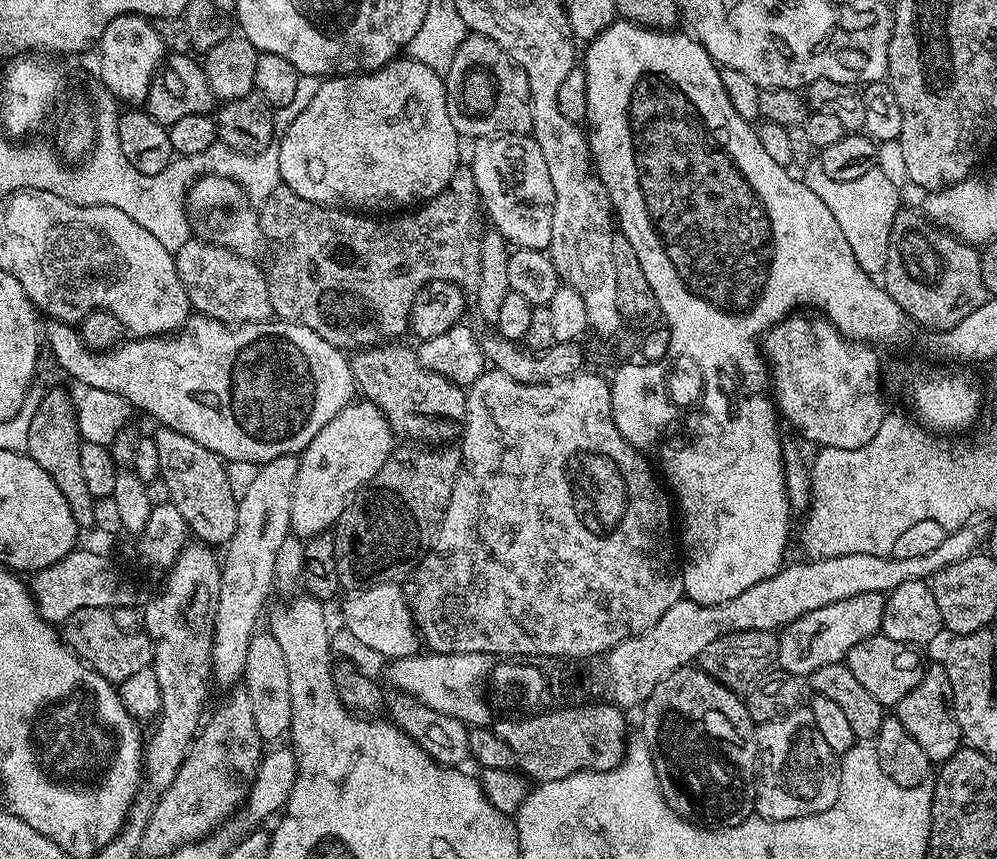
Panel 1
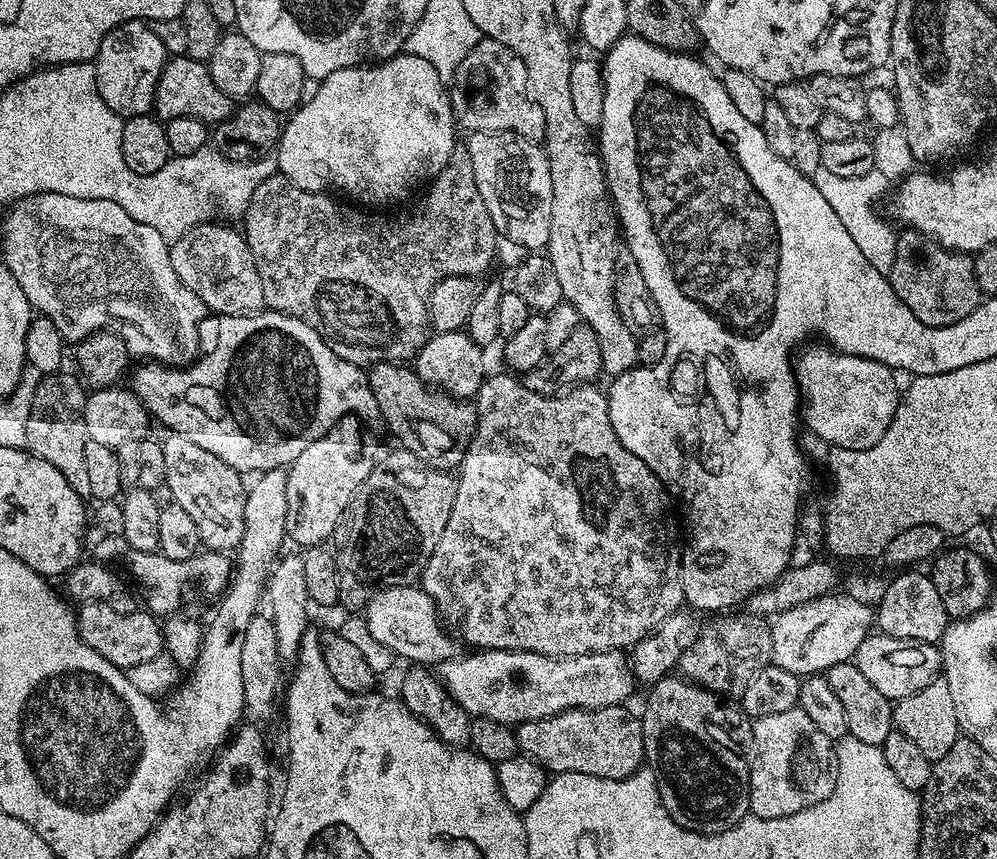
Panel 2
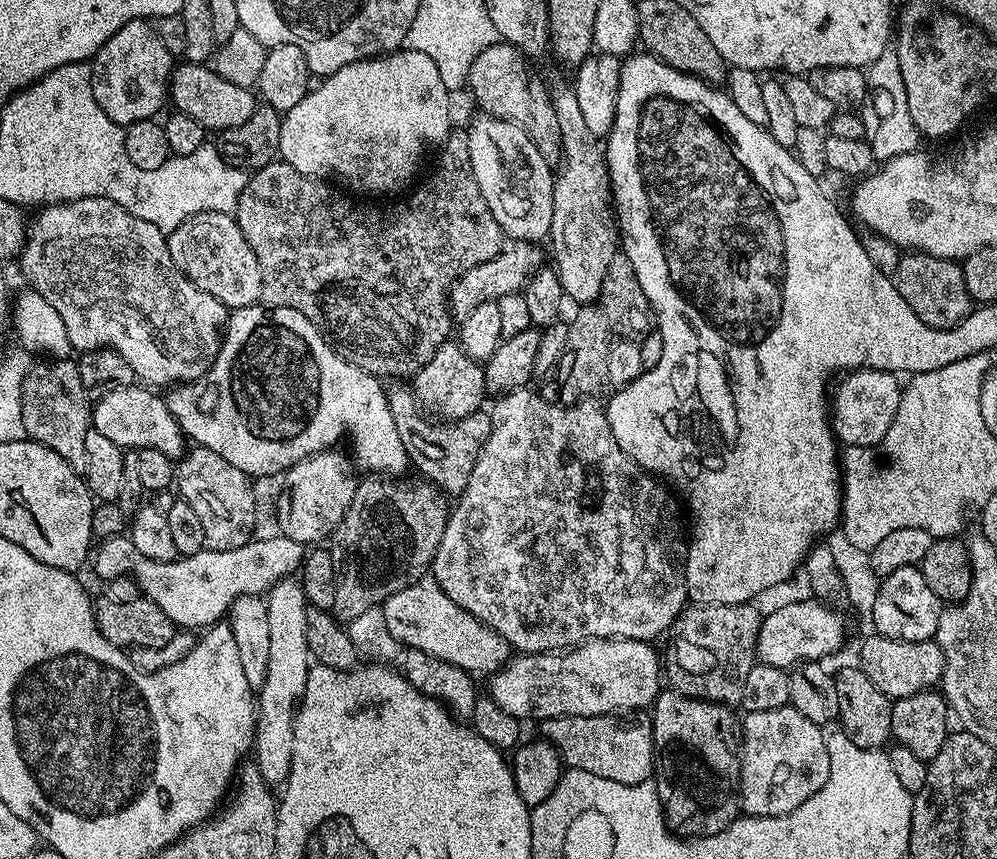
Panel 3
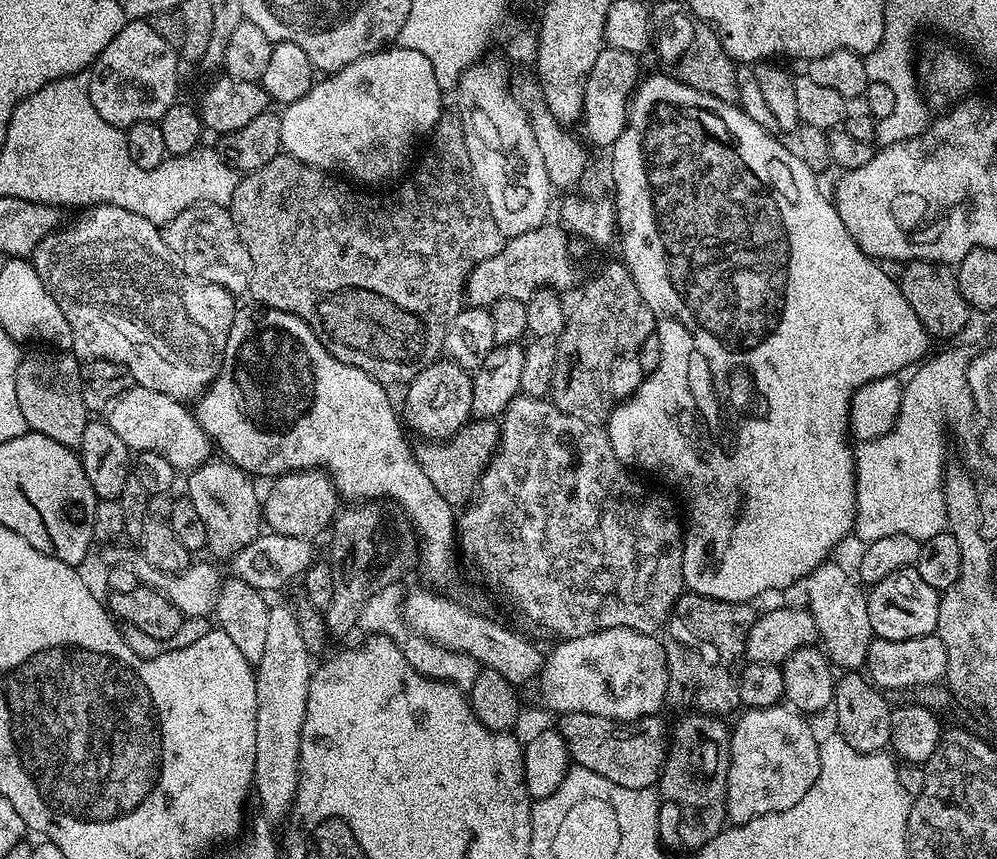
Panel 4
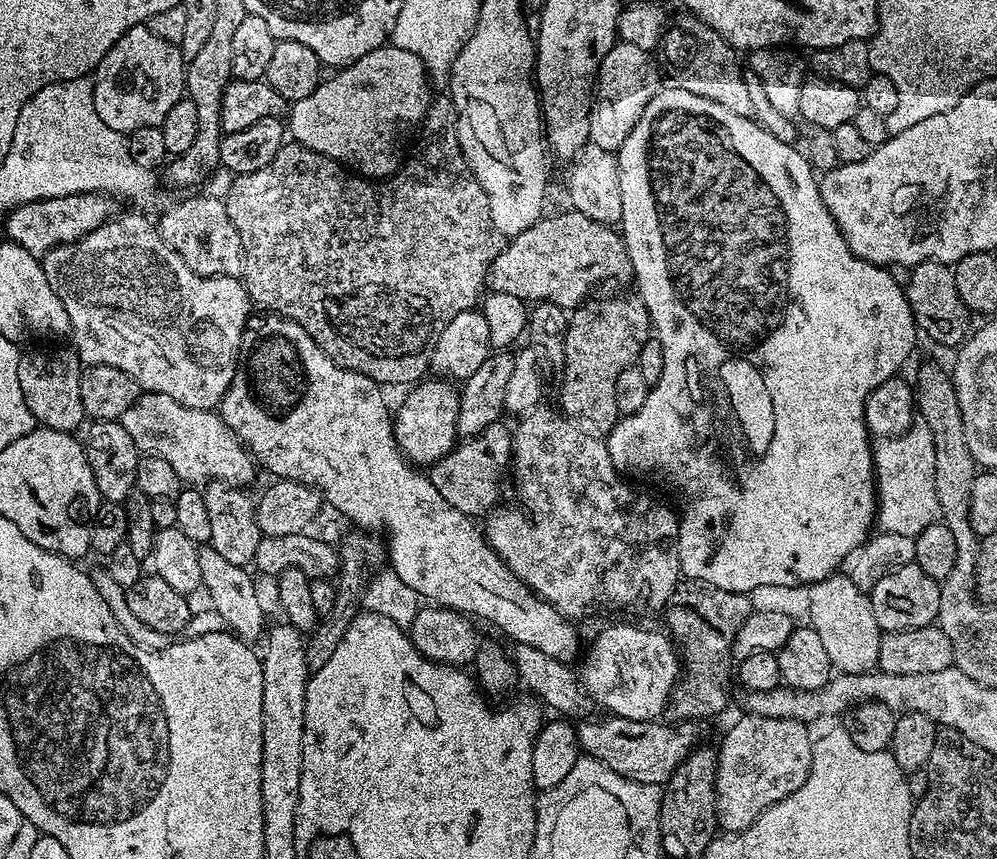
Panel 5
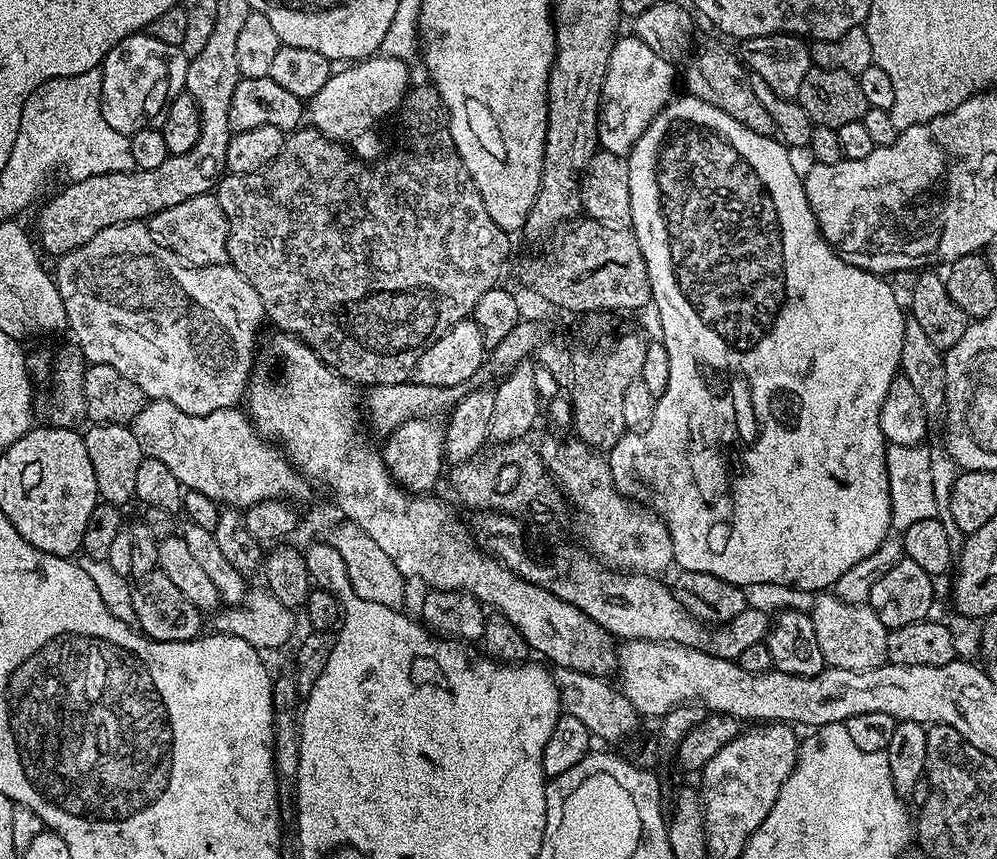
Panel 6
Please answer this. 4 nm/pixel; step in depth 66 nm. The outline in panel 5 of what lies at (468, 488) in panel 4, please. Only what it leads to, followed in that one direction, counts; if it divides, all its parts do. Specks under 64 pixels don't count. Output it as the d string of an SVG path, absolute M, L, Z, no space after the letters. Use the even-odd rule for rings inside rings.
M496 421L482 434L467 437L457 443L452 451L431 465L428 477L450 506L473 518L485 517L497 507L496 477L511 465L513 439L511 429L507 428L503 421Z

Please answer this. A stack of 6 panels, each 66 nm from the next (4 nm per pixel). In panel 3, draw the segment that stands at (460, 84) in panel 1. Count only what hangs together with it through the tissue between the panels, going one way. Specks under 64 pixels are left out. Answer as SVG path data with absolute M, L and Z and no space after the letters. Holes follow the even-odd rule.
M498 42L478 58L474 58L474 66L470 66L466 81L467 91L472 91L476 104L481 108L481 113L498 120L508 120L519 126L529 138L538 146L542 158L549 165L556 166L560 163L560 131L558 130L558 116L554 114L552 97L549 89L544 89L544 84L538 77L532 76L528 69L529 61L515 44Z

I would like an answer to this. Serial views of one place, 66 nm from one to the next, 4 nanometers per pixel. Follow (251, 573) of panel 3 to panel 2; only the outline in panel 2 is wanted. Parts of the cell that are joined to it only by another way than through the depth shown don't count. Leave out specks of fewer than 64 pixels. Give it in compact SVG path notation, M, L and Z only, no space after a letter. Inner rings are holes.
M103 536L97 539L97 543L94 546L94 554L92 554L95 561L113 564L121 560L121 562L129 568L131 574L134 576L138 584L138 594L145 606L145 609L151 614L160 617L166 618L172 615L175 615L181 608L179 608L182 602L182 596L190 584L198 584L206 593L214 594L214 596L221 595L223 591L227 588L229 581L231 580L234 574L234 564L229 555L225 553L218 552L209 552L203 551L192 556L190 559L172 559L166 558L165 555L162 555L158 550L155 552L152 551L142 551L134 550L126 542L124 536Z

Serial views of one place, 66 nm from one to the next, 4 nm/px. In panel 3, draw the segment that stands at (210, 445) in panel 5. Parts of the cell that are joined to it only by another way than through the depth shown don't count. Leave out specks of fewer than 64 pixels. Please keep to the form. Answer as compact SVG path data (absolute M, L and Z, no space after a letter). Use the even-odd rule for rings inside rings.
M136 382L130 386L122 386L122 390L110 390L110 394L95 401L91 427L125 450L153 448L162 450L162 454L173 458L183 457L186 452L185 434L170 414L165 397L155 396L152 392L155 391L151 387L141 386Z

